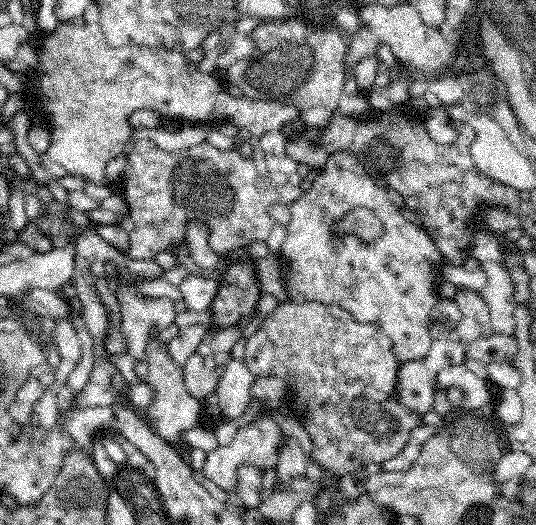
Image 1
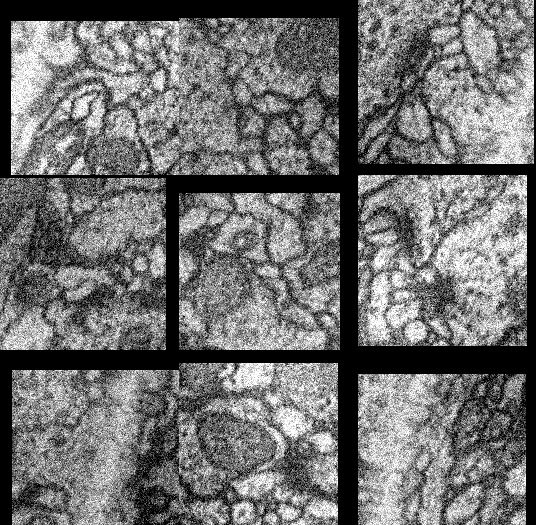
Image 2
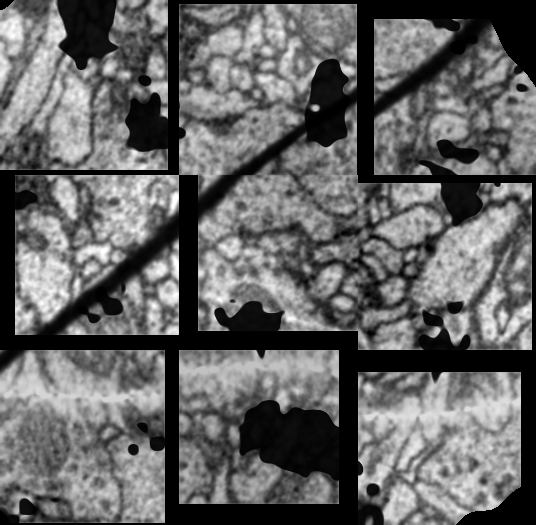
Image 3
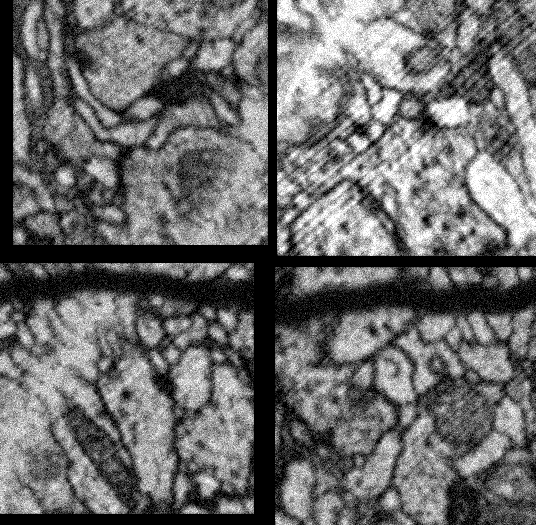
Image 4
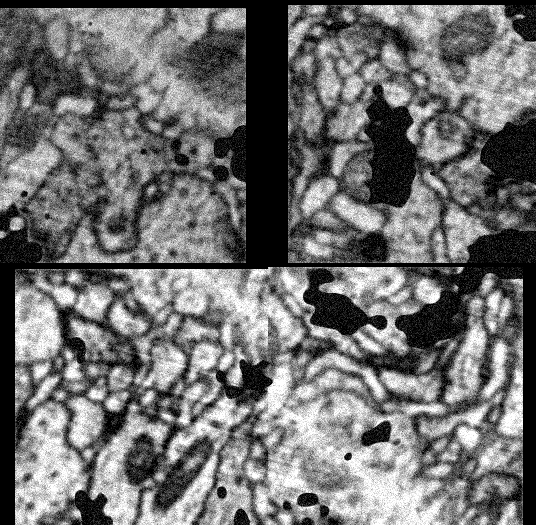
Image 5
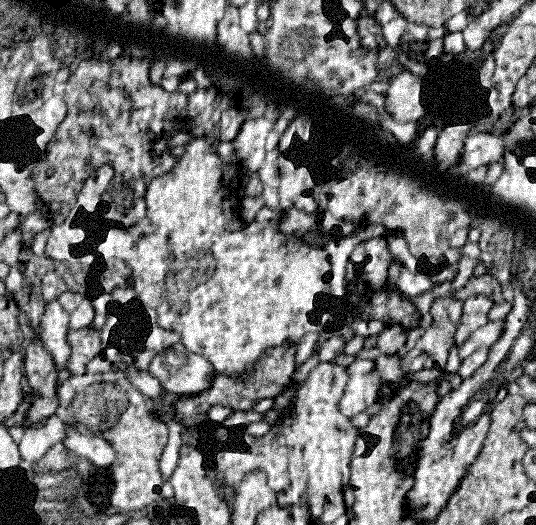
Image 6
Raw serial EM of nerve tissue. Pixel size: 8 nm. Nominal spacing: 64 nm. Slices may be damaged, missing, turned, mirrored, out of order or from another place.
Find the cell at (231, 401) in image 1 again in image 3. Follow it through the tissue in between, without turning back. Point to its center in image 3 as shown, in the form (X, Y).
(403, 231)

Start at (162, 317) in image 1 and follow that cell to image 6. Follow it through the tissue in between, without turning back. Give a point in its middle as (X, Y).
(438, 340)

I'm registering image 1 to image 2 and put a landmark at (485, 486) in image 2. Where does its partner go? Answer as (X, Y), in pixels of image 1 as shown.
(43, 296)

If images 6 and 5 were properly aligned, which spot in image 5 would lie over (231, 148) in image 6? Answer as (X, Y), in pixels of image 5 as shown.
(223, 186)

